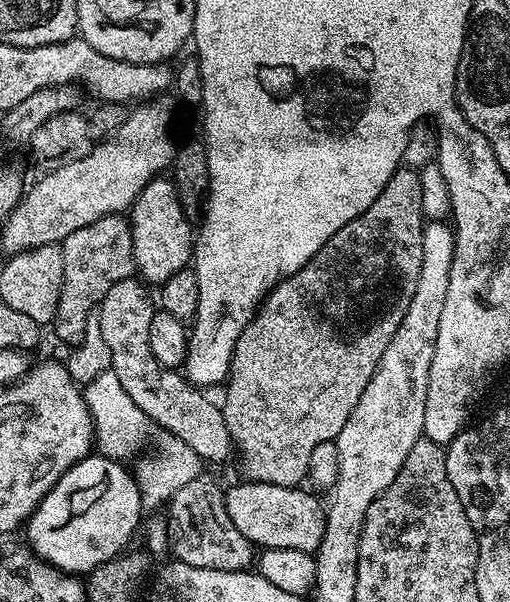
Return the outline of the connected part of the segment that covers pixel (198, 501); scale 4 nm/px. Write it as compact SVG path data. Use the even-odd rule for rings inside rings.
M201 476L192 480L169 500L169 553L177 561L192 564L196 568L245 570L255 561L256 547L244 536L240 536L236 524L232 524L229 519L223 487L218 487L206 478Z

